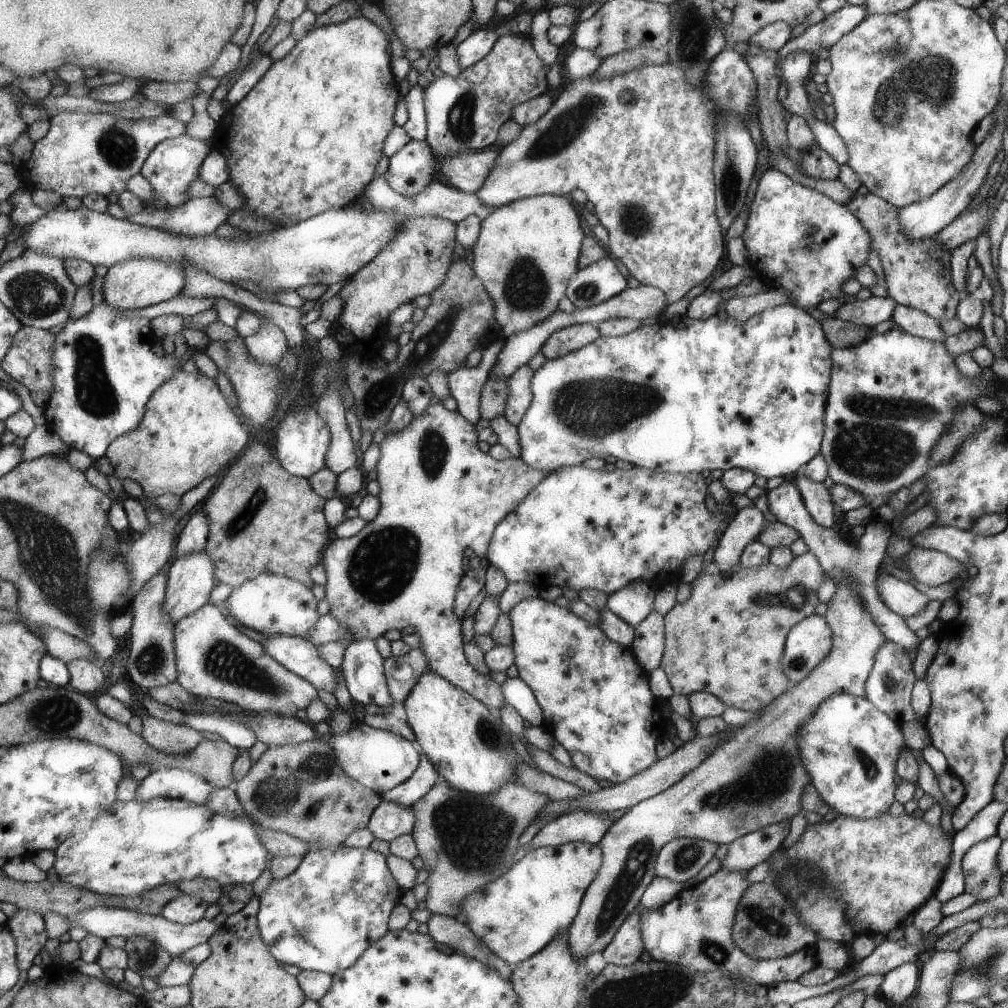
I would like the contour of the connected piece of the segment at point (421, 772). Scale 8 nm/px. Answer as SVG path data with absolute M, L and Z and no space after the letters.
M421 752L419 766L413 774L404 783L398 784L389 791L379 793L380 800L410 806L439 781L441 778L434 764Z

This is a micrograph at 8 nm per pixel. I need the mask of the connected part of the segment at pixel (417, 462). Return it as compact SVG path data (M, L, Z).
M436 403L432 406L427 405L423 413L418 417L413 417L413 420L399 432L392 435L387 435L385 432L383 433L385 436L381 443L379 443L379 457L374 466L376 470L376 481L380 488L377 496L380 504L377 516L375 516L372 521L366 522L365 526L363 526L356 535L343 538L330 538L329 544L325 546L325 550L322 552L322 562L320 566L322 566L326 572L324 599L330 606L328 613L348 627L353 639L366 638L373 641L377 637L381 637L388 630L400 631L403 630L403 628L407 628L407 626L413 626L413 628L416 628L416 633L420 638L420 643L417 647L420 648L422 655L425 655L426 658L425 671L436 672L438 675L445 677L445 680L451 681L458 689L463 689L478 701L481 701L481 704L484 704L487 708L496 708L499 710L500 706L505 703L500 684L491 680L489 674L482 675L478 673L476 669L473 669L472 665L467 666L467 662L465 662L466 656L463 656L464 650L461 650L461 638L463 638L463 636L461 636L461 626L459 626L459 620L457 620L457 618L453 616L453 612L451 612L455 588L457 588L457 582L459 582L459 578L461 578L461 574L463 574L463 572L461 572L463 550L465 550L465 548L471 548L474 554L484 561L496 524L499 523L508 512L517 508L524 499L524 496L551 471L547 471L543 468L534 469L528 464L525 464L525 461L521 460L520 457L496 461L494 458L491 458L487 452L481 452L481 450L477 448L477 432L475 432L473 423L465 420L464 417L461 416L461 413L445 409L441 403Z

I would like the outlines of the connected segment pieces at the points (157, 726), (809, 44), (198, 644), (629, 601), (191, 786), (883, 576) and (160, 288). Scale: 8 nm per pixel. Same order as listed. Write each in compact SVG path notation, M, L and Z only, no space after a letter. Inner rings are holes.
M143 714L140 735L148 745L168 755L183 754L195 748L203 733L185 725L174 725Z
M843 5L839 10L825 16L821 21L804 28L796 37L789 39L779 50L780 57L786 57L795 51L805 51L814 57L819 50L829 50L830 46L849 32L867 15L863 5Z
M205 603L174 624L173 629L174 659L176 668L175 681L188 693L199 699L217 698L223 702L236 704L243 711L254 711L255 713L267 713L281 715L282 717L293 717L297 710L305 708L309 703L317 699L317 693L312 690L311 685L300 676L289 672L281 663L278 663L261 646L260 642L249 639L233 625L215 607Z
M632 580L624 587L606 595L604 608L632 627L653 611L655 587L647 581Z
M160 767L138 782L132 800L146 803L160 797L203 805L213 789L211 783L192 772Z
M881 570L874 578L874 583L879 600L903 619L921 615L929 601L925 594L917 591L908 581L899 580Z
M150 258L127 259L107 270L103 282L103 300L123 311L151 306L179 296L185 279L183 267L170 265L168 261Z

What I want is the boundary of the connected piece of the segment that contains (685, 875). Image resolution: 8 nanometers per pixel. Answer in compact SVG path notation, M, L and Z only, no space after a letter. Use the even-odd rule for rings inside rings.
M671 839L655 858L655 875L683 884L713 858L716 848L715 843L705 839Z

